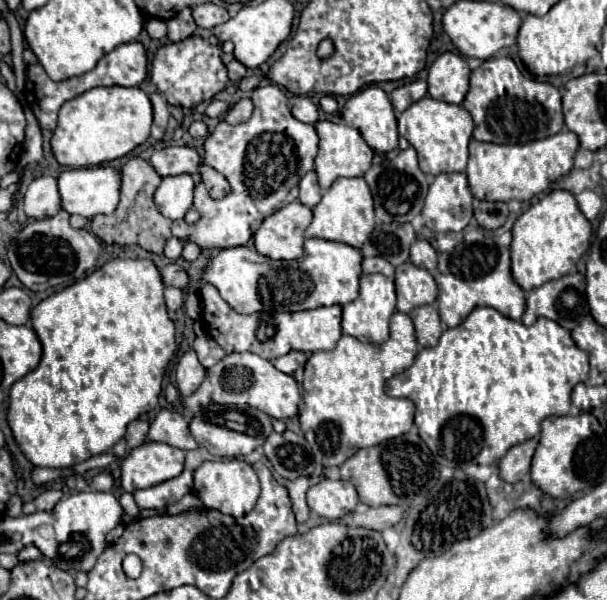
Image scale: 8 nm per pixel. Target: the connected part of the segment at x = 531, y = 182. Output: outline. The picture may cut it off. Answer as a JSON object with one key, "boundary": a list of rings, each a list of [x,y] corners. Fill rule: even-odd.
{"boundary":[[[561,130],[555,136],[527,144],[489,144],[471,140],[469,142],[469,164],[467,180],[471,194],[479,200],[509,202],[529,200],[535,194],[547,190],[551,182],[565,176],[573,168],[573,158],[579,148],[579,138],[571,130]]]}

